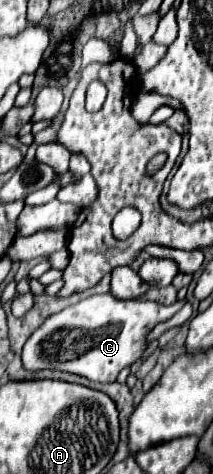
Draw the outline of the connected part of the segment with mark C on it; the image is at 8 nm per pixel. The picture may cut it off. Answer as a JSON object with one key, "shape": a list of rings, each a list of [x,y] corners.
{"shape":[[[94,294],[50,316],[22,350],[26,370],[64,370],[94,382],[116,382],[120,370],[132,366],[148,348],[148,334],[156,324],[172,318],[182,304],[166,306],[154,300],[120,300],[112,294]]]}

